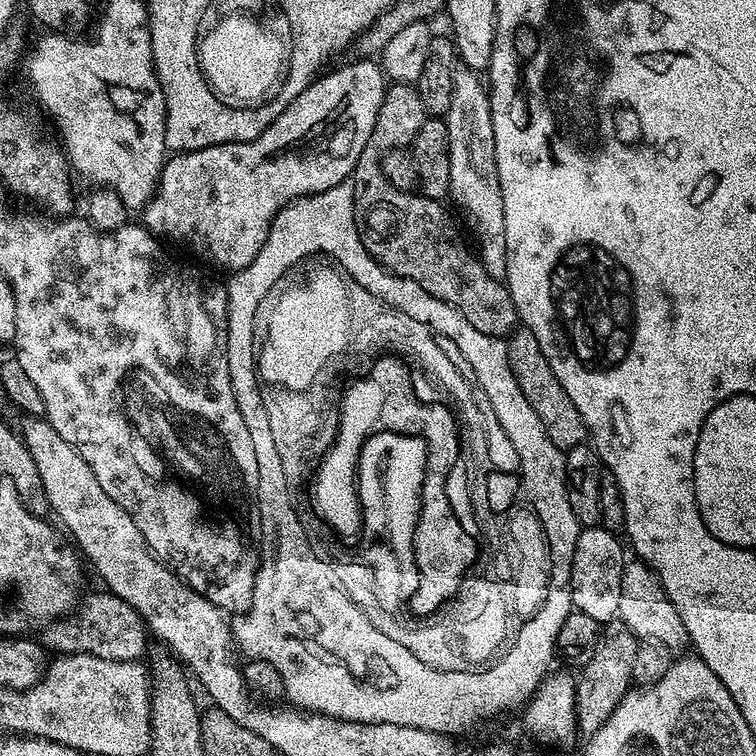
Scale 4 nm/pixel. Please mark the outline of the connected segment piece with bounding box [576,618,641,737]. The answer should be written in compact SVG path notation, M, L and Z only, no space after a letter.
M618 618L607 621L600 633L600 641L594 649L594 658L579 669L576 680L576 727L585 737L597 732L622 702L622 698L633 687L634 658L641 641Z

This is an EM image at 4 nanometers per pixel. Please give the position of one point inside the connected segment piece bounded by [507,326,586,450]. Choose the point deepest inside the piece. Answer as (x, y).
(532, 372)

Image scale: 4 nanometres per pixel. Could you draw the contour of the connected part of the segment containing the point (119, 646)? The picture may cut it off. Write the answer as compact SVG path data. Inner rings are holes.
M99 591L92 592L89 596L87 593L67 616L61 616L44 625L38 636L39 643L43 644L45 649L52 651L53 648L53 653L56 654L81 652L118 662L139 661L144 647L148 644L148 638L150 640L144 619L113 592Z

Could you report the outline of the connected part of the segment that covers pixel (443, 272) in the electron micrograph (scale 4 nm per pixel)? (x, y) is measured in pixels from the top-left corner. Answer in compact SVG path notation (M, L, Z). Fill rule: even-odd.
M389 83L384 90L382 106L378 106L378 118L374 118L374 130L370 130L370 138L366 138L366 146L362 146L362 154L358 154L358 162L354 166L350 183L354 190L354 222L360 235L360 241L366 246L368 253L387 272L401 276L403 280L414 282L426 290L426 294L434 294L442 302L454 306L474 326L474 330L482 330L482 334L507 337L517 327L516 307L510 298L507 287L501 281L486 274L480 257L472 248L464 245L460 232L441 201L431 200L429 196L417 194L415 191L403 192L390 182L386 182L386 174L382 174L382 158L395 148L408 148L414 134L422 130L422 122L426 118L422 98L415 87L410 84Z

